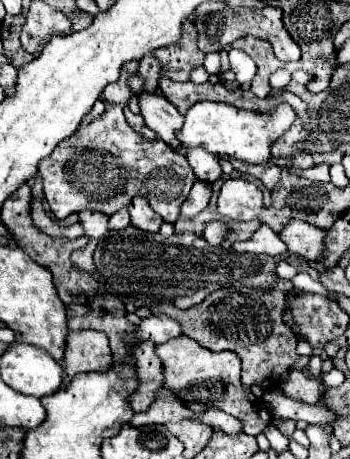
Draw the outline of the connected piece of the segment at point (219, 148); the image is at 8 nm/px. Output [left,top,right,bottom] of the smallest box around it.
[177,101,297,163]

